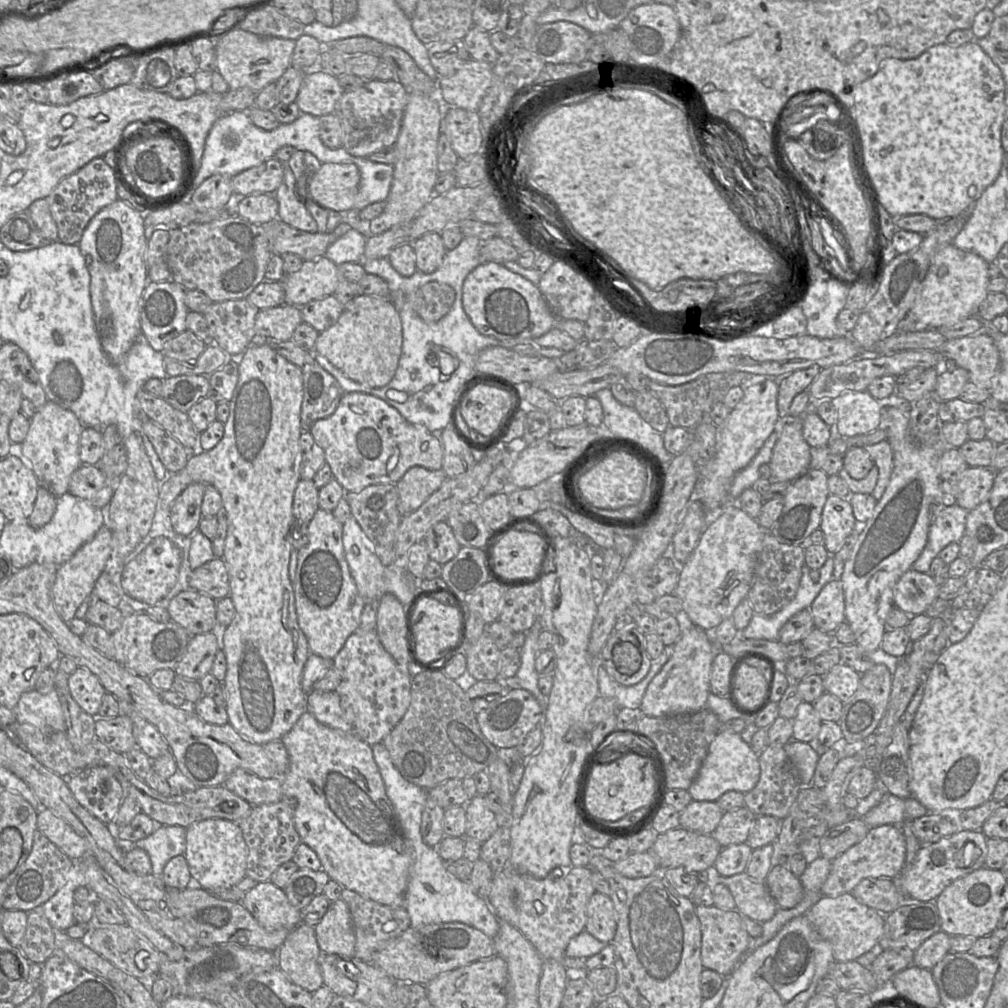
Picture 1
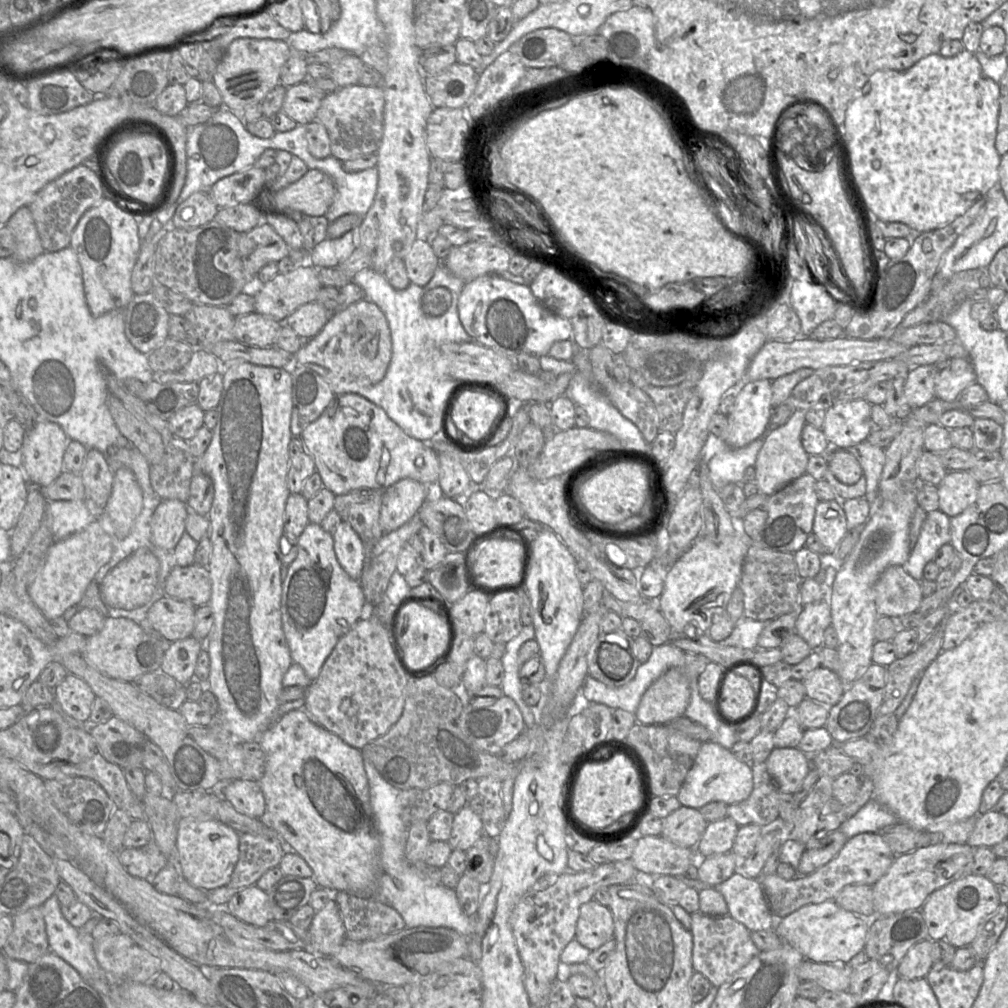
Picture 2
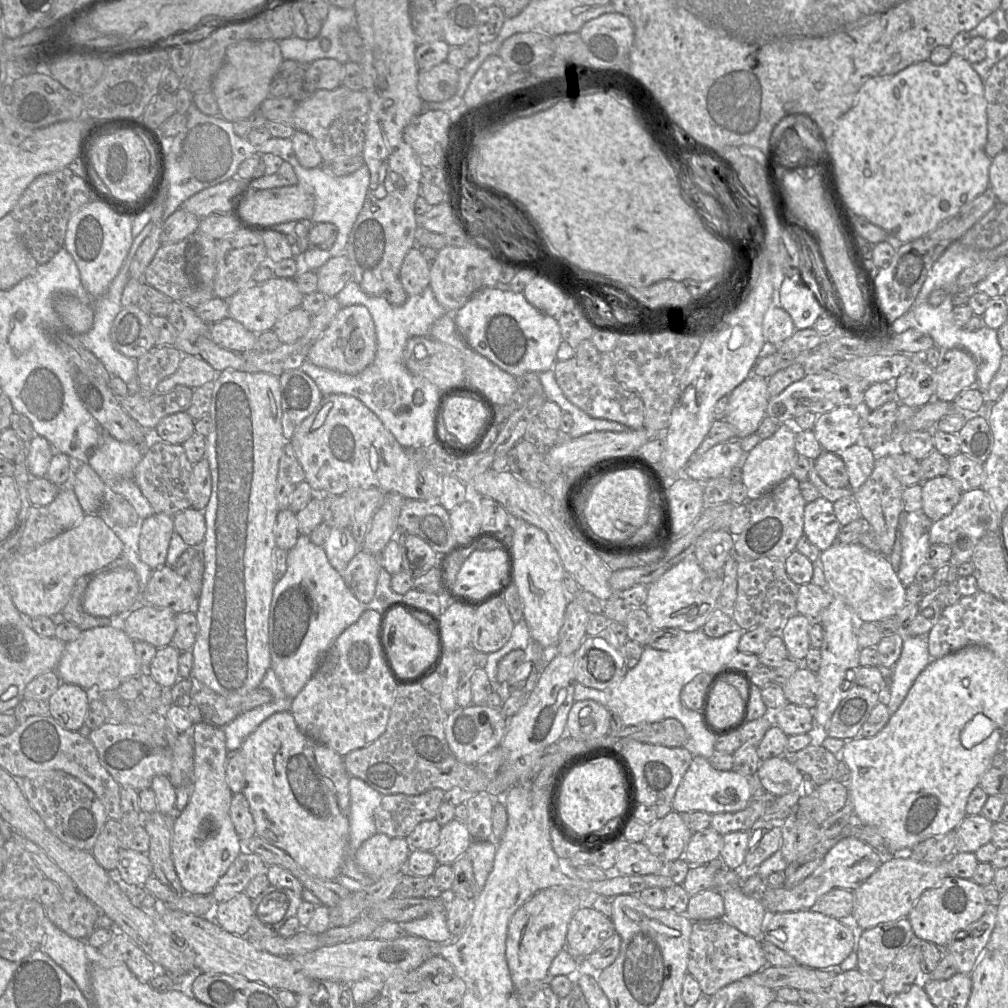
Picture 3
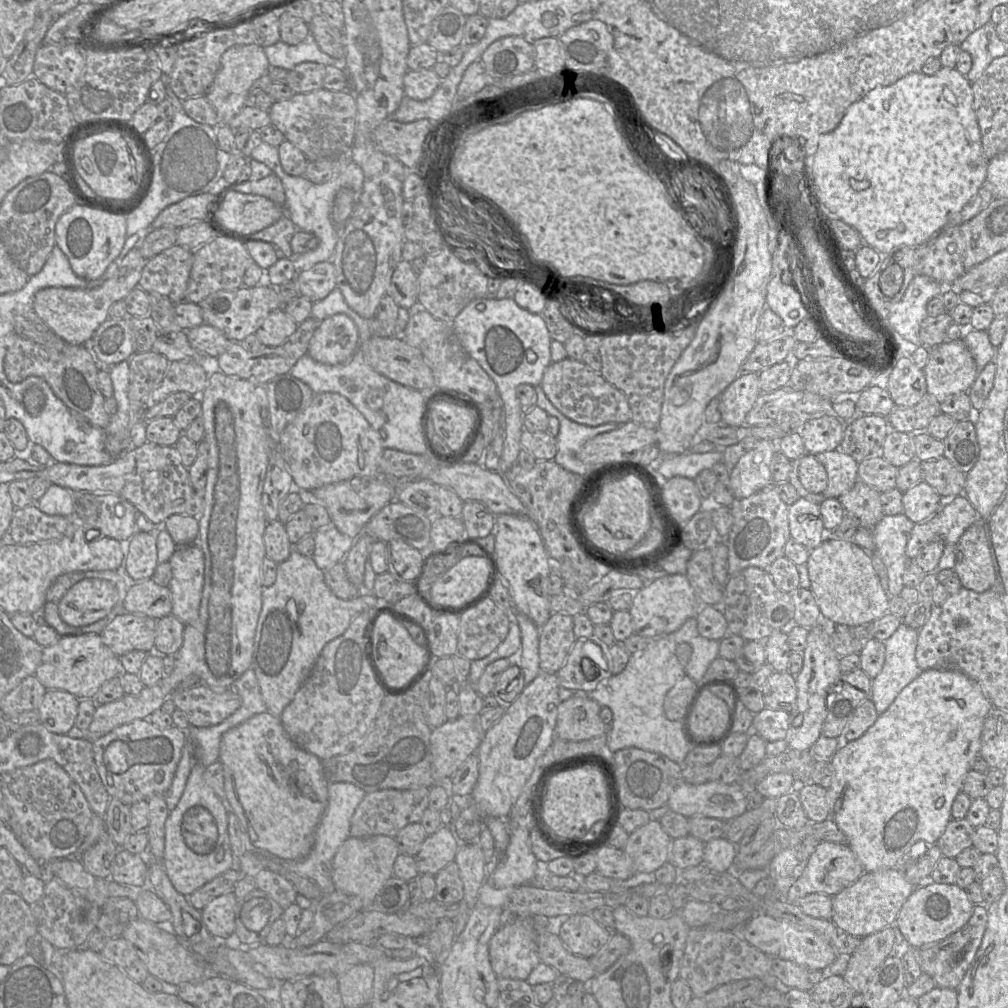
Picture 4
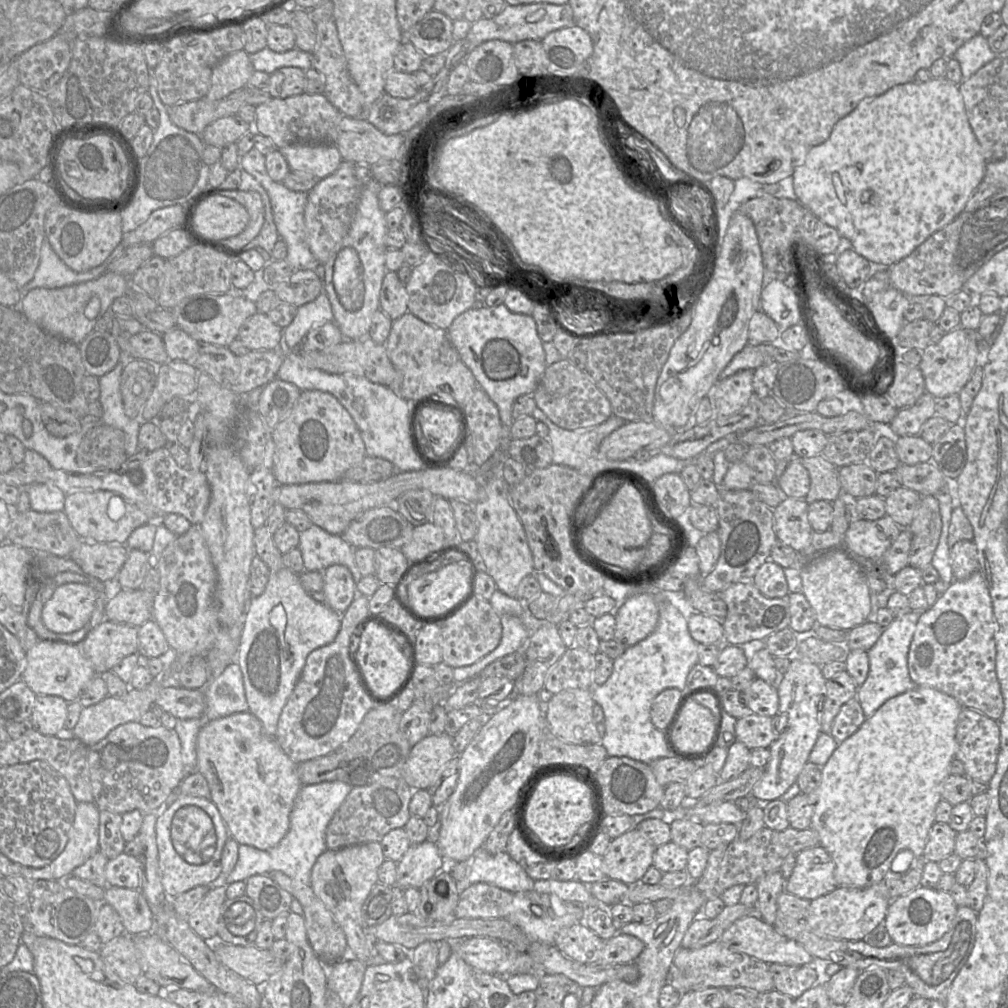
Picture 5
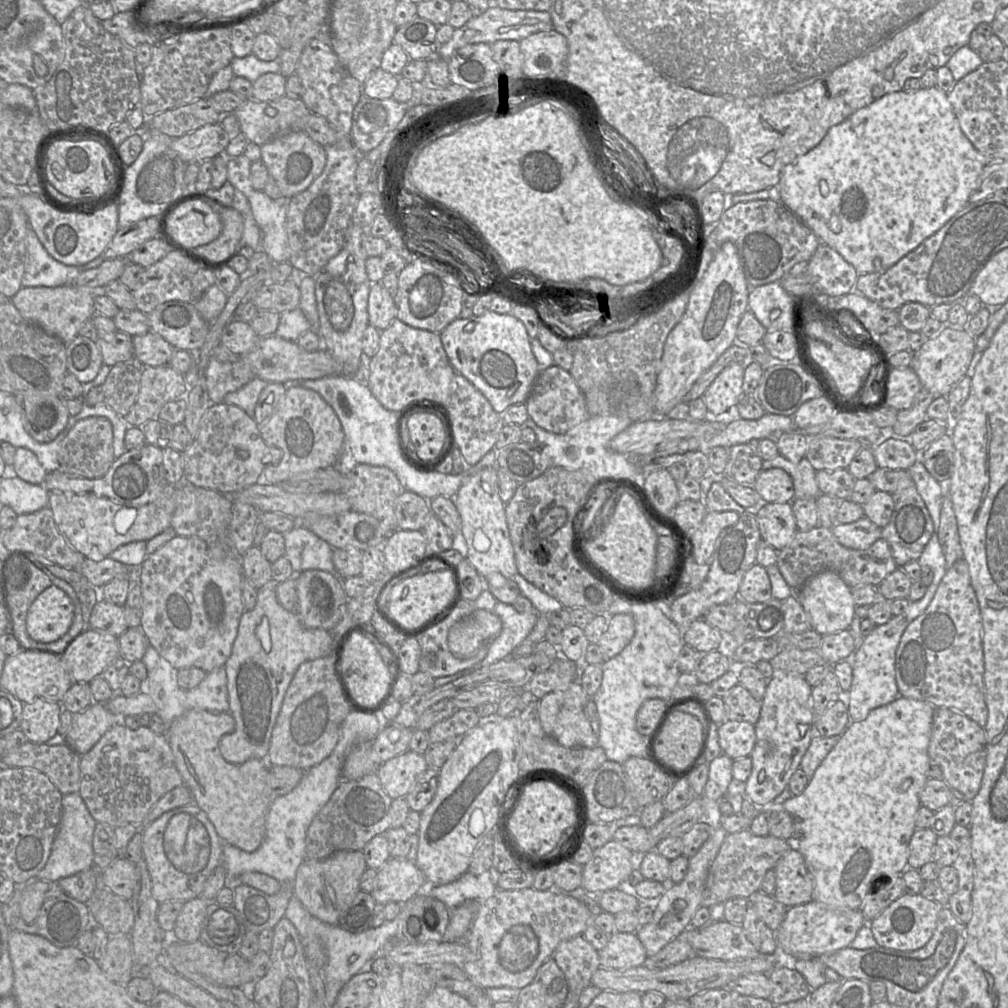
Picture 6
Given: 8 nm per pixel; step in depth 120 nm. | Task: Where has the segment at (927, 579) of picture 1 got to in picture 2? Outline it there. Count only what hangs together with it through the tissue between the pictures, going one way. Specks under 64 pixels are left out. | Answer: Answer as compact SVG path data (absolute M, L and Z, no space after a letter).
M901 565L888 567L875 585L875 605L879 616L900 617L912 613L922 598L920 582Z

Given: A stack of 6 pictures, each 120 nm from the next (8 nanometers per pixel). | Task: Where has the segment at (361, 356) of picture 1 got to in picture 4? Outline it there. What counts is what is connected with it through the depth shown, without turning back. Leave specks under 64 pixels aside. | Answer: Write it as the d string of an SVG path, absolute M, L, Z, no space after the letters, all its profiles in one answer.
M338 313L324 319L314 332L308 355L326 364L348 361L360 347L359 330L346 314Z

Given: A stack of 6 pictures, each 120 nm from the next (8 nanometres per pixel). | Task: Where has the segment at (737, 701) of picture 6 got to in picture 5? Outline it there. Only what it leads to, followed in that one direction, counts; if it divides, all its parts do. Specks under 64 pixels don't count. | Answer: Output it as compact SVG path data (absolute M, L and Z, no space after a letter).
M755 678L751 684L742 689L741 700L750 710L750 714L774 716L778 711L779 698L776 684Z

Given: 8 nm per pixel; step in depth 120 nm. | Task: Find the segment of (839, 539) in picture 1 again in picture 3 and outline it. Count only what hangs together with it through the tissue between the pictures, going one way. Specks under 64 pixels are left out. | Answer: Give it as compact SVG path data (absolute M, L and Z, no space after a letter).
M820 497L805 505L804 509L804 535L820 551L831 547L838 537L841 524L837 520L833 503Z

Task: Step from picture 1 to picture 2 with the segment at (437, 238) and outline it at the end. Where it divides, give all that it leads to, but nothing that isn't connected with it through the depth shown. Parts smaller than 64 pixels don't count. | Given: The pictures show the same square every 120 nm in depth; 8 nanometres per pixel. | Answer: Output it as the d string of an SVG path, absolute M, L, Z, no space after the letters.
M416 239L404 262L410 282L425 286L434 276L441 260L435 255L430 242Z

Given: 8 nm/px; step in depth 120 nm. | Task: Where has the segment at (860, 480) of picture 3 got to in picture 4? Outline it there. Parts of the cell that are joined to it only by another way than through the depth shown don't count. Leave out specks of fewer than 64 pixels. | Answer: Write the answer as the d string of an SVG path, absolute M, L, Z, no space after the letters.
M832 450L815 454L815 458L827 472L828 484L822 493L826 499L838 498L845 494L859 480L859 462L850 455L839 450Z

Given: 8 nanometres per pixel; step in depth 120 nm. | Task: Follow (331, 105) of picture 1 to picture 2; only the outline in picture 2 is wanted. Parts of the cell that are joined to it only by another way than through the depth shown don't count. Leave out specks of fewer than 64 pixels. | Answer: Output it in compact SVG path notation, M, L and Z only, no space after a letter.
M304 80L287 88L281 111L297 124L306 125L315 120L321 101L326 94L314 87L310 81Z

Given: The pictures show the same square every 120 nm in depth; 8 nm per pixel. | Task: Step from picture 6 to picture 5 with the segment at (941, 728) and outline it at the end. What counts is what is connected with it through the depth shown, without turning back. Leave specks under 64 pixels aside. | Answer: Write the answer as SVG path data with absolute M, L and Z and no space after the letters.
M963 707L958 717L955 738L958 749L954 758L963 763L964 775L974 781L988 783L995 773L1000 749L998 720L994 720L980 711Z

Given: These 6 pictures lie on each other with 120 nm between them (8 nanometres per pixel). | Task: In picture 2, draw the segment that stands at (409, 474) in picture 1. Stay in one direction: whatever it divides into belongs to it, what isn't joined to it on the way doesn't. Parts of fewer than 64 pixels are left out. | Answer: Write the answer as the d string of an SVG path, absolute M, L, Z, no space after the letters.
M404 478L383 490L380 526L383 534L392 532L409 521L426 501L429 484Z

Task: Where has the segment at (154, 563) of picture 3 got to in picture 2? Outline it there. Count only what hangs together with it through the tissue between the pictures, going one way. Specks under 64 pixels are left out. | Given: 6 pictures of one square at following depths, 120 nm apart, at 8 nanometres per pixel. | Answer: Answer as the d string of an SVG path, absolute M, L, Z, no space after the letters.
M169 499L160 502L150 518L151 543L165 550L174 549L182 535L186 532L185 520L189 511L187 503L178 499Z

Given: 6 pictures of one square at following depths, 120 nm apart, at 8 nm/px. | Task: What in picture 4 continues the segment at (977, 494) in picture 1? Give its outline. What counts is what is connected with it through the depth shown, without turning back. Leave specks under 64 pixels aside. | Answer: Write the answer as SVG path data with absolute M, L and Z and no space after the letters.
M922 481L903 492L903 514L915 524L934 516L943 506L945 499L928 483Z

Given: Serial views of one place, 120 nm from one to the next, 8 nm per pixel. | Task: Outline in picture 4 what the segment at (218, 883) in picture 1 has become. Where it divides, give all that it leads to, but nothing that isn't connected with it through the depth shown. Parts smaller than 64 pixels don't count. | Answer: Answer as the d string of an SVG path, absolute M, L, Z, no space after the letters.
M198 761L192 765L185 790L165 822L163 865L174 888L184 896L236 864L228 835L228 807L205 783L205 768Z

